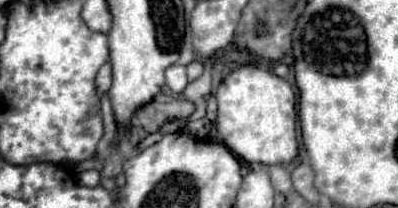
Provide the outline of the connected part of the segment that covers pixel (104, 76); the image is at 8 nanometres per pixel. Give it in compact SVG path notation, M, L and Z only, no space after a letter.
M107 62L107 64L103 64L101 70L97 72L97 92L99 92L99 96L107 94L109 88L111 88L111 64Z

